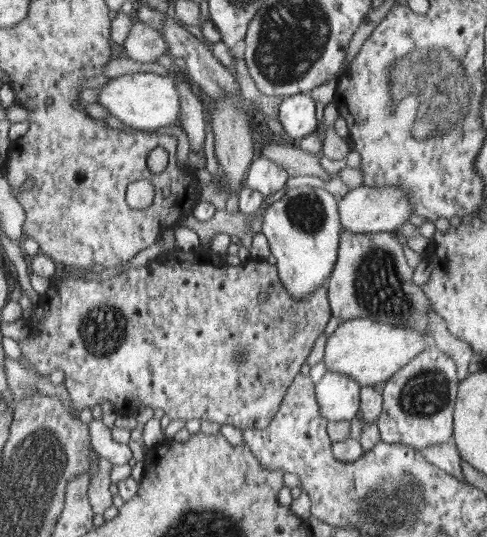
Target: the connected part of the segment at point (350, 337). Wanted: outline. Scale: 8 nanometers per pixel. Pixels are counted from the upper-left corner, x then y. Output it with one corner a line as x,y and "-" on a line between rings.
356,318
341,321
336,330
327,337
323,360
330,373
343,373
361,387
379,388
401,367
432,345
433,339
428,331
419,331
407,325

